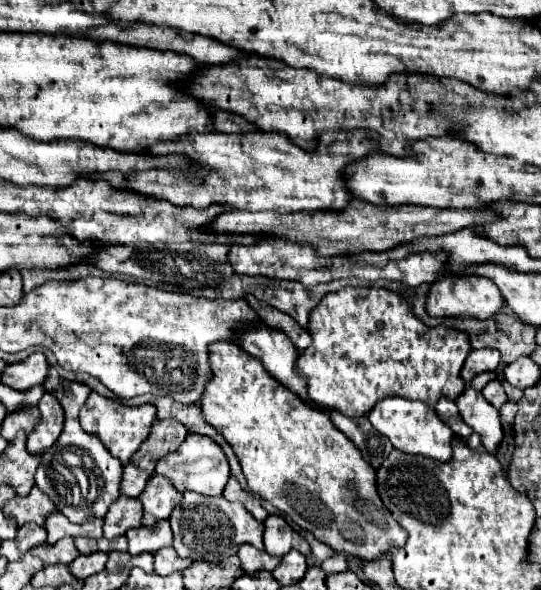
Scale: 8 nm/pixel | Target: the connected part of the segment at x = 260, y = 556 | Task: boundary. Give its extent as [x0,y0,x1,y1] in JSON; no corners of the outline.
[238,545,280,573]

